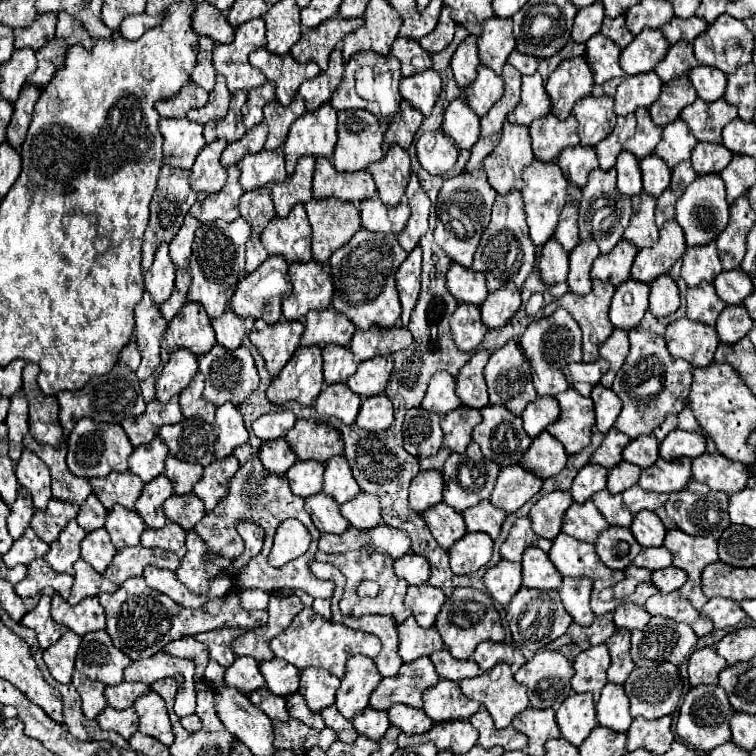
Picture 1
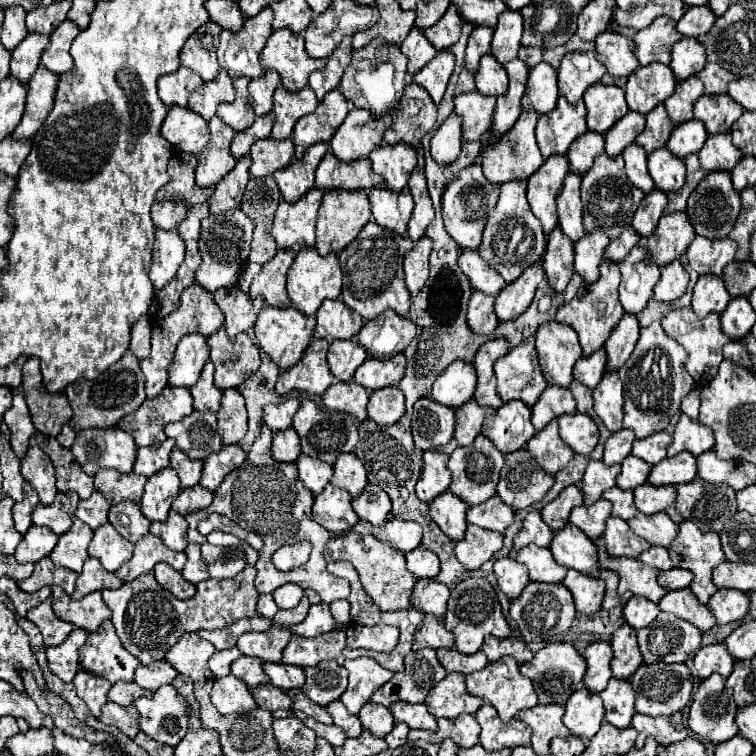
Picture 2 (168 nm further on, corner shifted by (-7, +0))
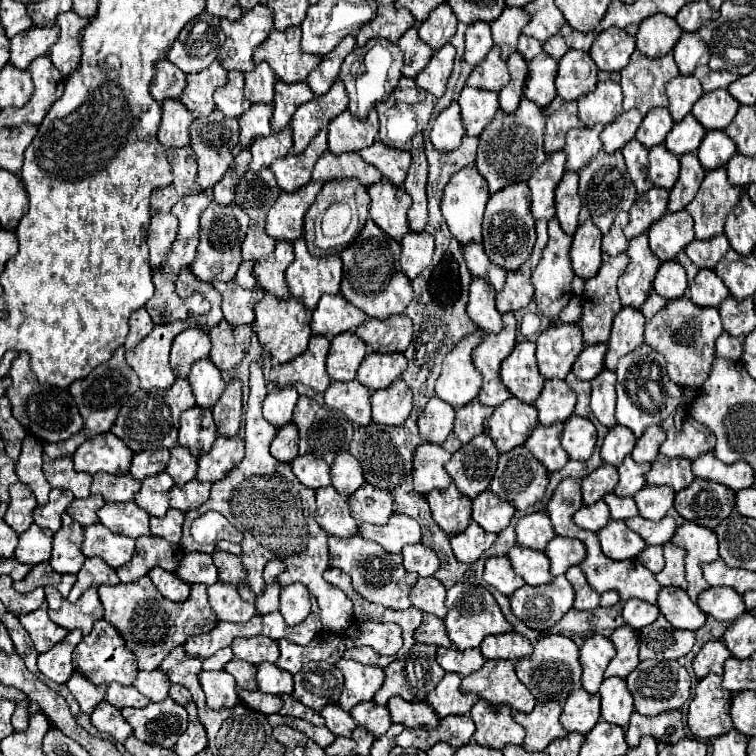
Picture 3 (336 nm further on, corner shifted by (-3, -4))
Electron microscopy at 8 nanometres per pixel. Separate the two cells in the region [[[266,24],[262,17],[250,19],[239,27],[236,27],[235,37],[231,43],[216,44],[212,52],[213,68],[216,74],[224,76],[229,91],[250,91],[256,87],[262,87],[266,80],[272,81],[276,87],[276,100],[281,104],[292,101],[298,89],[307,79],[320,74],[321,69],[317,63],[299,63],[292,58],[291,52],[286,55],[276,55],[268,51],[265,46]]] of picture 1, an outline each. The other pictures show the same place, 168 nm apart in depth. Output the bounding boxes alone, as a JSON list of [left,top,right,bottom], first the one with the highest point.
[[213,17,266,92],[249,46,321,104]]

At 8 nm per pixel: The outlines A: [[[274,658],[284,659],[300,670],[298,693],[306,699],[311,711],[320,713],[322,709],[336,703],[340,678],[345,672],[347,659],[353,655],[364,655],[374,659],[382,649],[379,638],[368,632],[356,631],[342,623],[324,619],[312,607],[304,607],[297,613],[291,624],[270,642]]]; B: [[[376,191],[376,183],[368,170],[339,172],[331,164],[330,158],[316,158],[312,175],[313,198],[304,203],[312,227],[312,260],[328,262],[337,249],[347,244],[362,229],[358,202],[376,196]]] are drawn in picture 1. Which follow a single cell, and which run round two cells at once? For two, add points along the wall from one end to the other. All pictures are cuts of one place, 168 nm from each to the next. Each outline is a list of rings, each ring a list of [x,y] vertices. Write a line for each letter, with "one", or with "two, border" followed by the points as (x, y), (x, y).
A: two, border (300, 671), (308, 667), (320, 667), (325, 668), (339, 678)
B: two, border (313, 198), (335, 196), (343, 200), (351, 200), (357, 204)

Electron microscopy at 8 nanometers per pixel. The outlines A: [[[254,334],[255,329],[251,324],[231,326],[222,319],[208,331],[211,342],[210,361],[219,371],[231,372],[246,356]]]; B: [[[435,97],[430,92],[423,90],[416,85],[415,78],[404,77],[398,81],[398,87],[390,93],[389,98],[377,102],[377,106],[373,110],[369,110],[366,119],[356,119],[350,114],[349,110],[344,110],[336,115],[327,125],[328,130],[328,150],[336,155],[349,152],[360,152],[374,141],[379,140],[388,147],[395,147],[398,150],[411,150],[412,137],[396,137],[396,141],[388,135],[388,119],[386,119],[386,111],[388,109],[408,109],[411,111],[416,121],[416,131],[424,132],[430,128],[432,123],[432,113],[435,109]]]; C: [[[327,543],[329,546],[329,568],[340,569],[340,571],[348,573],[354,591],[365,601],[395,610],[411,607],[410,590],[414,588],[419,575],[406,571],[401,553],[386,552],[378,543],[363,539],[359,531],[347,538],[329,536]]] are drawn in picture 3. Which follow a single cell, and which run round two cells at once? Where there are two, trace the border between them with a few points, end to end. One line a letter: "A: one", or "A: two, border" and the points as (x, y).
A: one
B: two, border (374, 108), (378, 116), (377, 139)
C: one

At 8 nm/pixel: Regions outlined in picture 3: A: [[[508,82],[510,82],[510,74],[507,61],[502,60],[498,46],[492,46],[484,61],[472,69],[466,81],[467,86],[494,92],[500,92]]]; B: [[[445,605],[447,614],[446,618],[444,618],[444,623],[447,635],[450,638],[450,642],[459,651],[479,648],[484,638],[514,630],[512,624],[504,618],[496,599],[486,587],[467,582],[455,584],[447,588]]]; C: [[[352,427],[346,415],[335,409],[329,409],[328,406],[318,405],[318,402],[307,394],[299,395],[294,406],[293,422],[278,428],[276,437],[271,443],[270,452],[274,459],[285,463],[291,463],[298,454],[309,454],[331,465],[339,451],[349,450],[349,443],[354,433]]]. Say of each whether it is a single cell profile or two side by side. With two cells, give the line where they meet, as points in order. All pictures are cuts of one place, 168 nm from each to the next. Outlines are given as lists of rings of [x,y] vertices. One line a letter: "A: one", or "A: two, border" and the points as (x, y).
A: one
B: one
C: two, border (293, 421), (298, 431), (299, 453)

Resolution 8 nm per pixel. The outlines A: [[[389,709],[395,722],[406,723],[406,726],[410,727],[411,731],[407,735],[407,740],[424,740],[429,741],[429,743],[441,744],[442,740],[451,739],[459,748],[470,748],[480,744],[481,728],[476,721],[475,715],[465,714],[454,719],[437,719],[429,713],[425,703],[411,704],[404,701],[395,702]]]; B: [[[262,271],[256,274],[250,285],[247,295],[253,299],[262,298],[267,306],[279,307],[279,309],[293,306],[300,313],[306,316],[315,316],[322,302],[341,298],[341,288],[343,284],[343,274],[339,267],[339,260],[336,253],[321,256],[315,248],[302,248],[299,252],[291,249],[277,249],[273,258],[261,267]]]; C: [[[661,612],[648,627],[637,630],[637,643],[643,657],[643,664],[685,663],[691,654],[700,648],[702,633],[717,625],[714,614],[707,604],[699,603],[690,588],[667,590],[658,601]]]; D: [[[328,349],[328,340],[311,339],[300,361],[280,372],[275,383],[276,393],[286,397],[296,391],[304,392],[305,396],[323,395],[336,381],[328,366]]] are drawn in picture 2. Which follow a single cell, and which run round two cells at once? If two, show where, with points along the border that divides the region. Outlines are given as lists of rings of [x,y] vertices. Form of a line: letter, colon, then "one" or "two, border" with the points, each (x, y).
A: two, border (438, 719), (433, 730), (424, 728), (413, 728), (411, 730)
B: two, border (297, 252), (286, 275), (286, 291), (291, 305)
C: two, border (661, 612), (670, 612), (675, 616), (689, 620), (702, 632)
D: one

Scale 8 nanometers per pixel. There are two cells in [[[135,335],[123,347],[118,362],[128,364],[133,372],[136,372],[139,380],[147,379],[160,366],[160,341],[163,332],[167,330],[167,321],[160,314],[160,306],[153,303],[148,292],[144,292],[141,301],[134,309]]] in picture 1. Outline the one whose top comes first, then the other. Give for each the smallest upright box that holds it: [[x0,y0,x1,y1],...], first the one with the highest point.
[[134,292,167,380],[118,335,141,372]]

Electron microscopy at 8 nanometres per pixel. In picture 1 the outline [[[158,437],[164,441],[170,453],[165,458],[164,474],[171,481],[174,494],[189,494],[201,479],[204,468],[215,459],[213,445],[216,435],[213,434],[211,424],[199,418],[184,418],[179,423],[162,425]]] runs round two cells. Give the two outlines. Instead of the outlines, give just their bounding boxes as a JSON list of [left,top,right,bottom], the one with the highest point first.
[[158,418,216,467],[164,454,203,495]]

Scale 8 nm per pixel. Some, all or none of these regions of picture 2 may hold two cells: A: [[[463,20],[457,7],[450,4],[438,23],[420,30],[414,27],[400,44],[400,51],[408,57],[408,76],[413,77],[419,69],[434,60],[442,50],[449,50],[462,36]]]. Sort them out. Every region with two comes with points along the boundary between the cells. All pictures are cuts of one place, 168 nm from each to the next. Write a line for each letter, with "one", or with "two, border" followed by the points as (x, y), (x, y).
A: two, border (423, 30), (422, 32), (427, 40), (438, 51)

